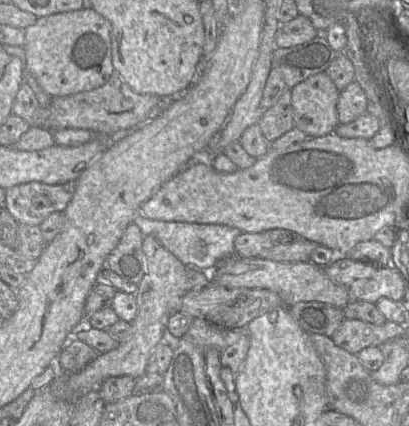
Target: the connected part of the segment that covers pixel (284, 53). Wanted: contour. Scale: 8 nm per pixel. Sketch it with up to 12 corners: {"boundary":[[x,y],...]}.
{"boundary":[[324,34],[276,48],[272,68],[287,88],[337,57]]}

